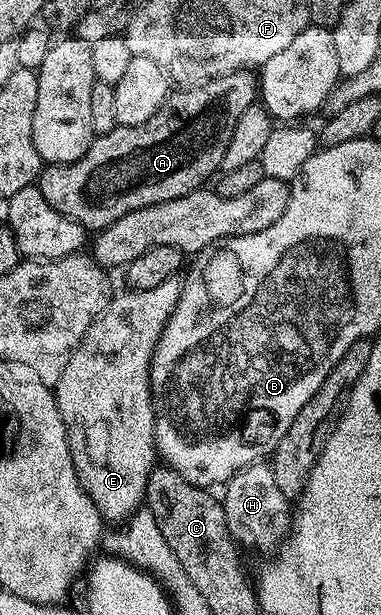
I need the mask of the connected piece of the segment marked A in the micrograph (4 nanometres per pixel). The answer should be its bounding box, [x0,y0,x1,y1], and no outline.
[37,67,257,231]

